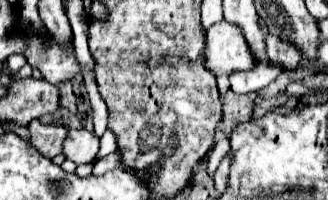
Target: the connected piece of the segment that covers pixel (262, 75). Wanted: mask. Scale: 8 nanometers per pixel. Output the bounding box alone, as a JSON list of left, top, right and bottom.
[230,66,280,92]

